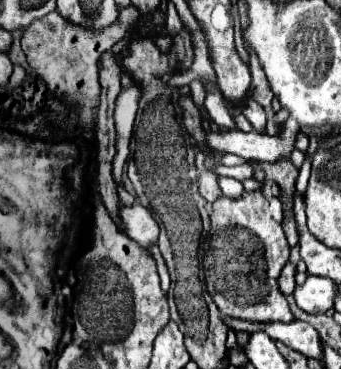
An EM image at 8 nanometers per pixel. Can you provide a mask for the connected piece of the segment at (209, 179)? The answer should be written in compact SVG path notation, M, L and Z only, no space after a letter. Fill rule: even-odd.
M203 170L199 174L199 192L201 196L207 200L207 206L211 208L211 204L223 194L219 184L217 184L217 174L211 172L211 170Z

